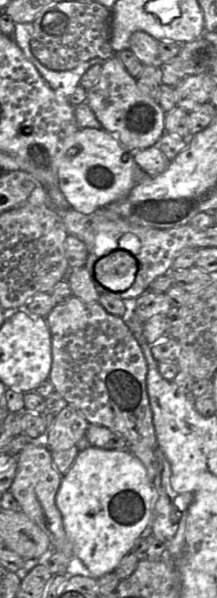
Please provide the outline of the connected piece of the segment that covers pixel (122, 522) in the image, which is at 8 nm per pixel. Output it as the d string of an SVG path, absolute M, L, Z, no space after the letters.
M89 446L79 451L72 466L62 476L56 494L56 506L73 545L74 557L81 560L89 570L90 576L98 579L113 572L122 558L131 551L136 539L150 527L153 498L153 480L149 478L141 461L128 449Z

